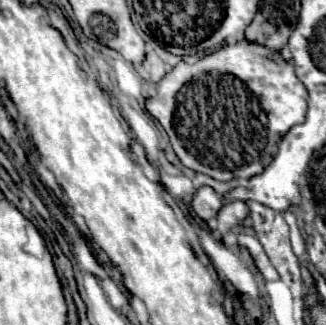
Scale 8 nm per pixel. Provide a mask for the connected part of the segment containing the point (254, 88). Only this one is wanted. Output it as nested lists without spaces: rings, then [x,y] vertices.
[[[246,42],[228,44],[222,50],[204,56],[196,64],[180,62],[158,82],[158,94],[146,100],[146,108],[152,118],[156,118],[164,126],[176,156],[186,168],[224,182],[234,178],[248,180],[260,174],[274,160],[282,136],[292,126],[306,120],[308,92],[294,74],[294,66],[282,60],[278,52],[272,52],[254,42]]]

